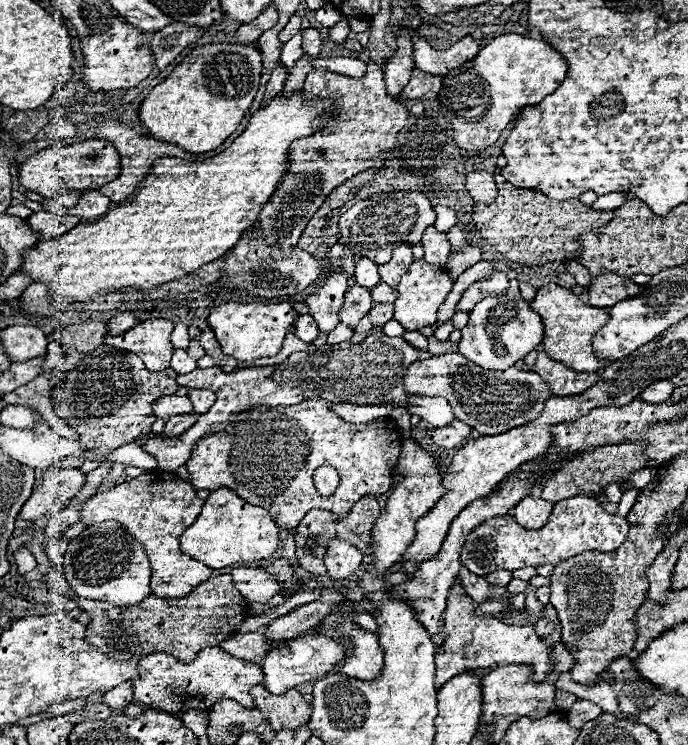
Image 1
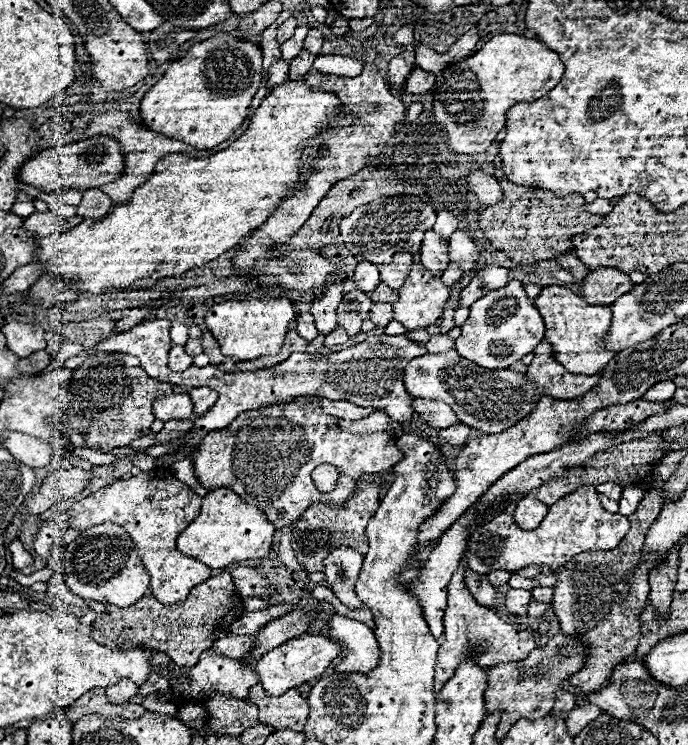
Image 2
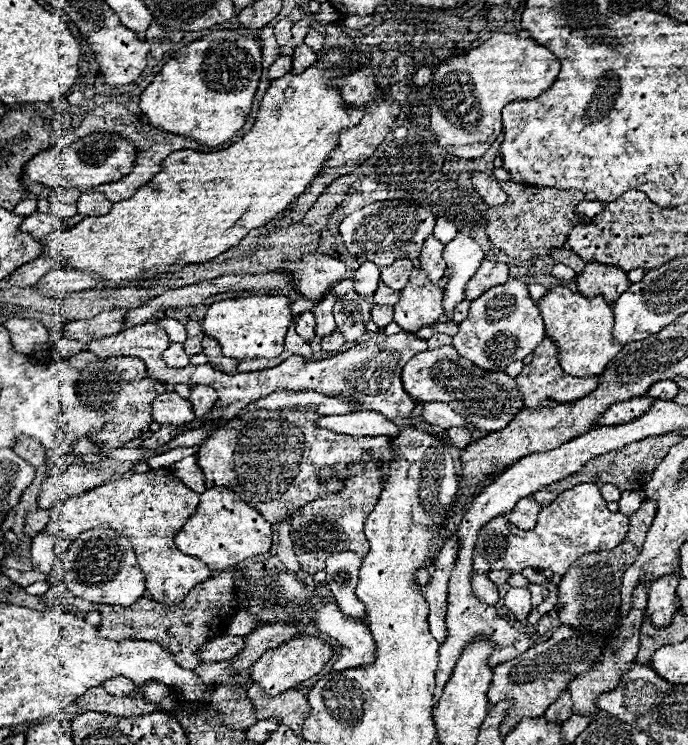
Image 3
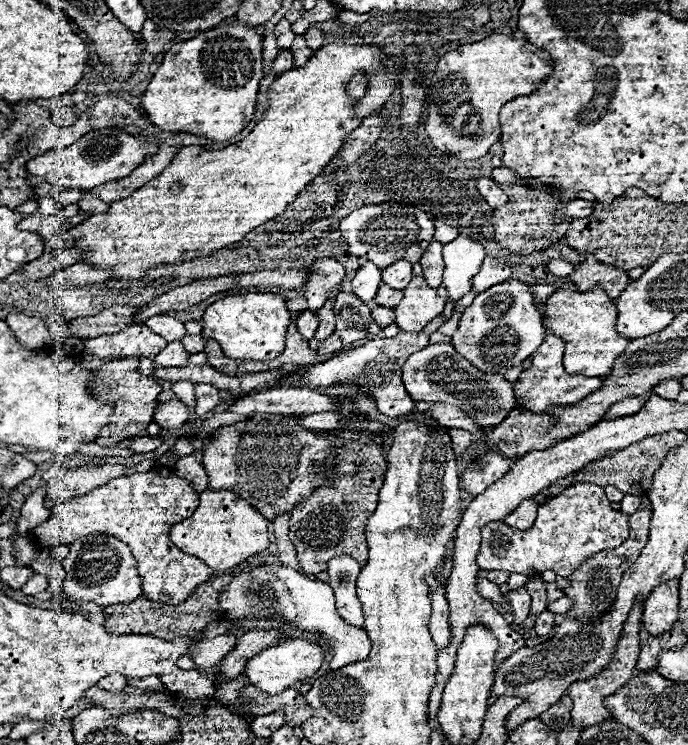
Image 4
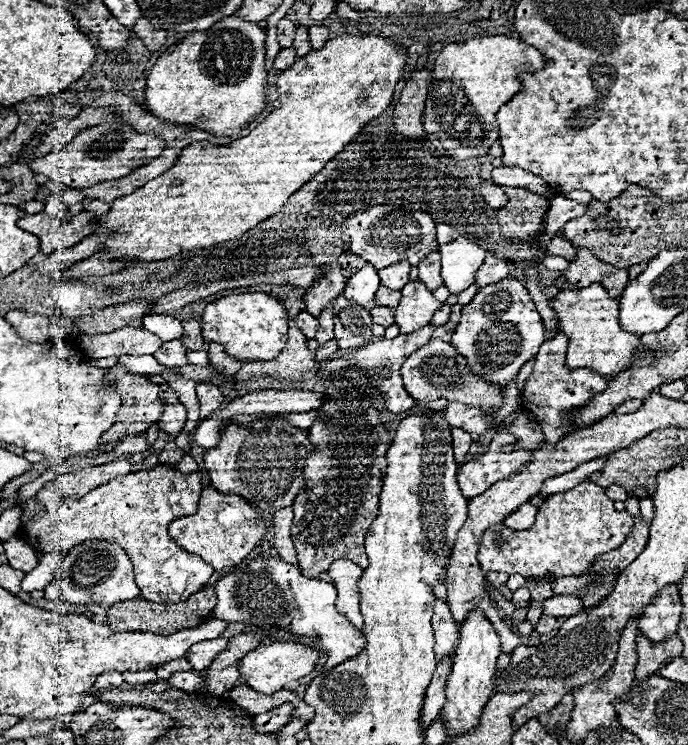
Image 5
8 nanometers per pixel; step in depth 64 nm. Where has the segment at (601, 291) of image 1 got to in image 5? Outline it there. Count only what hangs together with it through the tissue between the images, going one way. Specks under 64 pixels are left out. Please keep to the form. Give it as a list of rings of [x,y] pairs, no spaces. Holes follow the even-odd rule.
[[[578,248],[576,260],[570,264],[568,272],[564,272],[574,288],[588,288],[590,284],[602,284],[612,298],[618,298],[626,284],[630,282],[628,272],[598,260],[588,248]]]

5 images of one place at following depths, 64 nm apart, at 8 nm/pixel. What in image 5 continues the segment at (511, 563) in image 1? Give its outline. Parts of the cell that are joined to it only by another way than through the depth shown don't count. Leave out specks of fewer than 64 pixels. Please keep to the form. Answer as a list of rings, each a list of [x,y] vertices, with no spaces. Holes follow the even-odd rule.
[[[580,482],[572,490],[548,496],[544,504],[538,508],[536,522],[528,530],[512,530],[504,524],[496,524],[488,528],[482,536],[480,552],[478,552],[478,562],[484,568],[484,572],[506,572],[506,574],[522,574],[526,578],[540,578],[546,574],[554,574],[556,578],[560,576],[580,576],[592,562],[610,550],[616,550],[624,544],[632,530],[634,518],[628,512],[618,512],[614,510],[614,502],[606,496],[604,488],[592,482]]]

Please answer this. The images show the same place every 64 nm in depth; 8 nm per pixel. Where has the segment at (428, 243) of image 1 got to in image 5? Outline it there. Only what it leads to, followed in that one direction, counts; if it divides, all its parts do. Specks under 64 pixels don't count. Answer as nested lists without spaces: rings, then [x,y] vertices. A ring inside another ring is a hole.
[[[434,248],[434,252],[430,252],[428,258],[420,260],[418,268],[420,268],[420,280],[430,290],[436,290],[438,286],[442,286],[442,276],[440,276],[440,250],[438,248]]]

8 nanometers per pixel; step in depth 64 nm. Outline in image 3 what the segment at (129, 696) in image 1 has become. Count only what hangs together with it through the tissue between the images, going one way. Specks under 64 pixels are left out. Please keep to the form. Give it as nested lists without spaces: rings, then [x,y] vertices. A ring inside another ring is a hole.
[[[118,676],[118,678],[112,678],[112,680],[106,680],[102,684],[106,688],[108,694],[112,696],[130,696],[134,690],[136,690],[136,684],[124,676]]]

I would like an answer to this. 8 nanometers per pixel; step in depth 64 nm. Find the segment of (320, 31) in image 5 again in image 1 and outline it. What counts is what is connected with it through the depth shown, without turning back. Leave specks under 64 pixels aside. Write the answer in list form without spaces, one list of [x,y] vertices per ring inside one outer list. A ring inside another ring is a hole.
[[[306,28],[304,36],[302,36],[302,48],[308,56],[316,58],[320,54],[320,46],[322,46],[322,36],[316,28]]]

